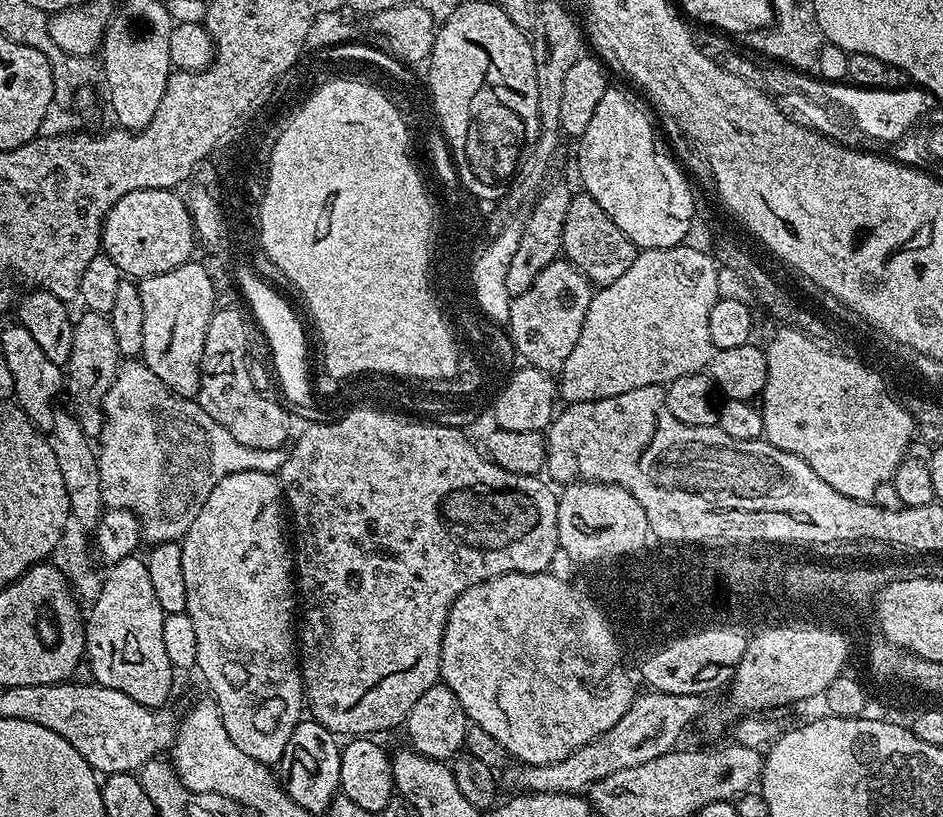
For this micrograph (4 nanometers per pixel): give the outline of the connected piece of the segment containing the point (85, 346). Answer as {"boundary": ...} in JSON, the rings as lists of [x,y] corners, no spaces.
{"boundary":[[[85,311],[75,317],[72,329],[74,342],[70,346],[70,358],[66,365],[66,396],[72,416],[82,426],[82,434],[89,438],[99,437],[104,428],[104,399],[106,390],[114,382],[122,363],[118,350],[118,338],[114,338],[114,326],[102,312]]]}

